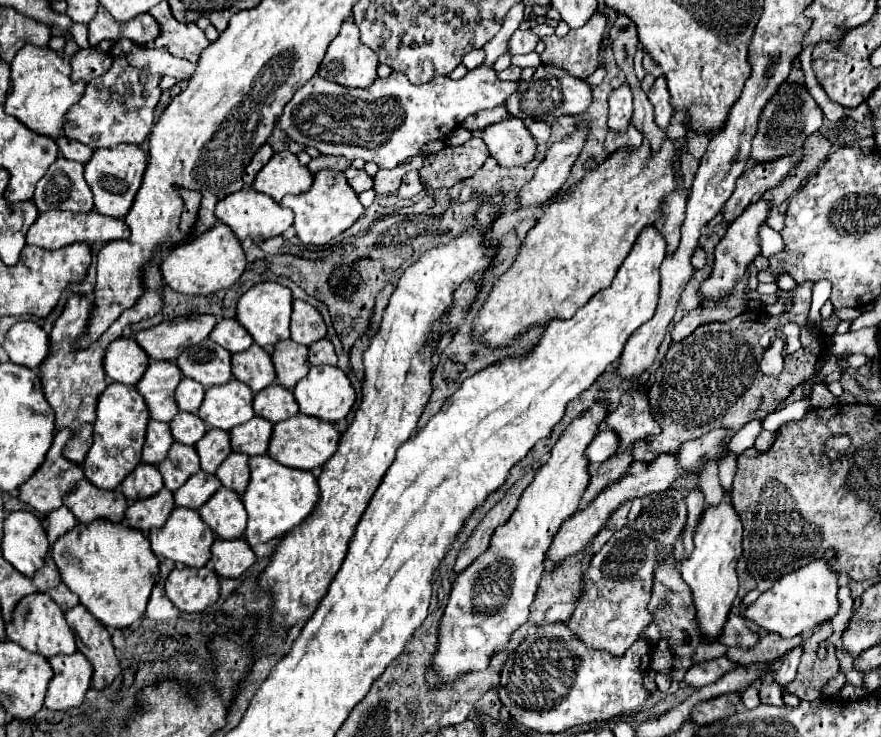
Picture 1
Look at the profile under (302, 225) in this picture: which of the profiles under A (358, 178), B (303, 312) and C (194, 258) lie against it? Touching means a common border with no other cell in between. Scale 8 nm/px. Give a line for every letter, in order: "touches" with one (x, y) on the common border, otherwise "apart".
A: touches (348, 184)
B: apart
C: apart

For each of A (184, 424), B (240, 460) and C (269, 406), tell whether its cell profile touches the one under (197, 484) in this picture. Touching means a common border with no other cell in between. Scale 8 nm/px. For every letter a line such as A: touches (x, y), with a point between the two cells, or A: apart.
A: apart
B: touches (218, 479)
C: apart

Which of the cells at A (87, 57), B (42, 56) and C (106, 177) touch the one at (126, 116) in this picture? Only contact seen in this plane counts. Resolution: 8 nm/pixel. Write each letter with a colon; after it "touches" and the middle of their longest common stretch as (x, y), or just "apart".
A: touches (101, 74)
B: touches (71, 108)
C: touches (116, 145)

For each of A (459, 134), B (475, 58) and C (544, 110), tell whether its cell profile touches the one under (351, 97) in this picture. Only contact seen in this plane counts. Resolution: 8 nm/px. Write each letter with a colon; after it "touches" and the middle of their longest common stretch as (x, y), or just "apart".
A: touches (451, 134)
B: touches (479, 64)
C: touches (512, 93)

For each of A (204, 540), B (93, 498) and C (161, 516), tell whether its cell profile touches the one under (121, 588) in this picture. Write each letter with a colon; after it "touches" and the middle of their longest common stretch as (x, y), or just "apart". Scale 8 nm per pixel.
A: touches (150, 545)
B: touches (100, 518)
C: touches (137, 529)

